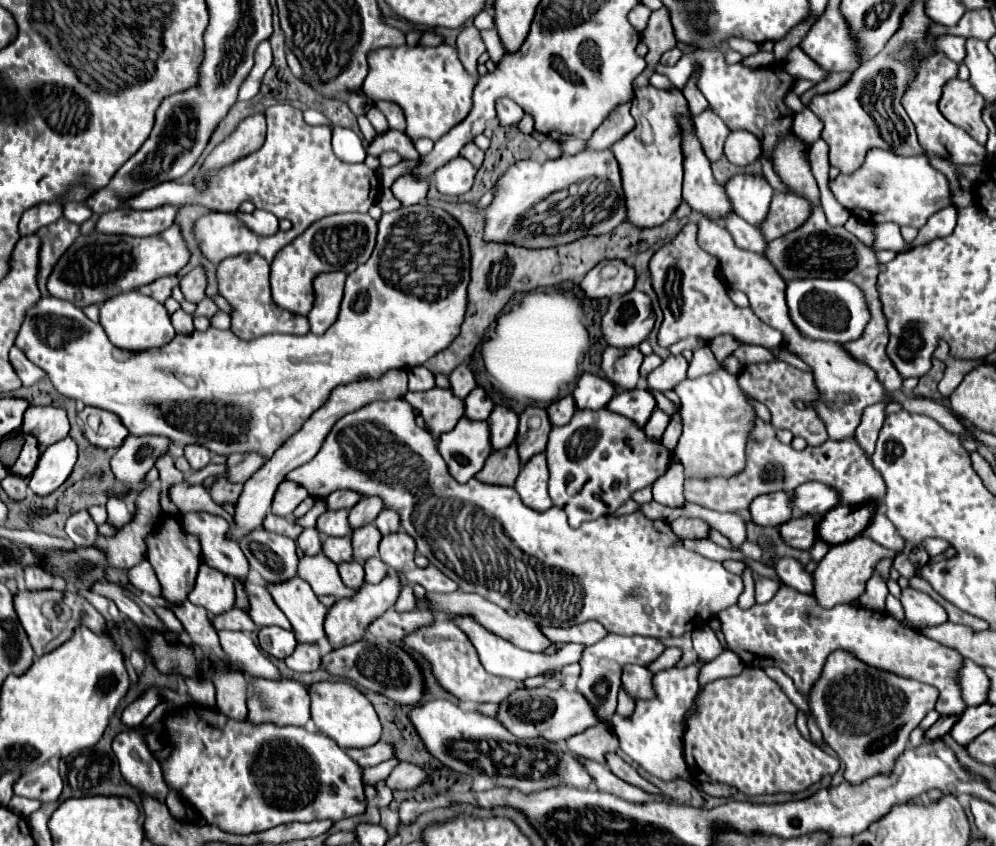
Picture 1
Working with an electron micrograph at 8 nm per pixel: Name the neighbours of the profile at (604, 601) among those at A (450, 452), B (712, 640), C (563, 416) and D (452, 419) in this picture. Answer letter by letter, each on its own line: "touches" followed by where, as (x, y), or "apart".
A: touches (447, 468)
B: touches (700, 627)
C: apart
D: touches (431, 435)

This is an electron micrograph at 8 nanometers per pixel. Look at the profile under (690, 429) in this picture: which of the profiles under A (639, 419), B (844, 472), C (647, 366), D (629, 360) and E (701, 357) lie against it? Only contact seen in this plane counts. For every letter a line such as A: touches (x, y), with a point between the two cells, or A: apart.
A: apart
B: touches (740, 471)
C: apart
D: apart
E: touches (702, 375)

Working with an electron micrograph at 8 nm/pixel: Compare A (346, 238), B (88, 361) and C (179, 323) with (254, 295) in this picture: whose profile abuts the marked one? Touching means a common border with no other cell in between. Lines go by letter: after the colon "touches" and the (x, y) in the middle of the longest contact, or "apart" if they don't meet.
A: touches (273, 298)
B: touches (266, 335)
C: apart

